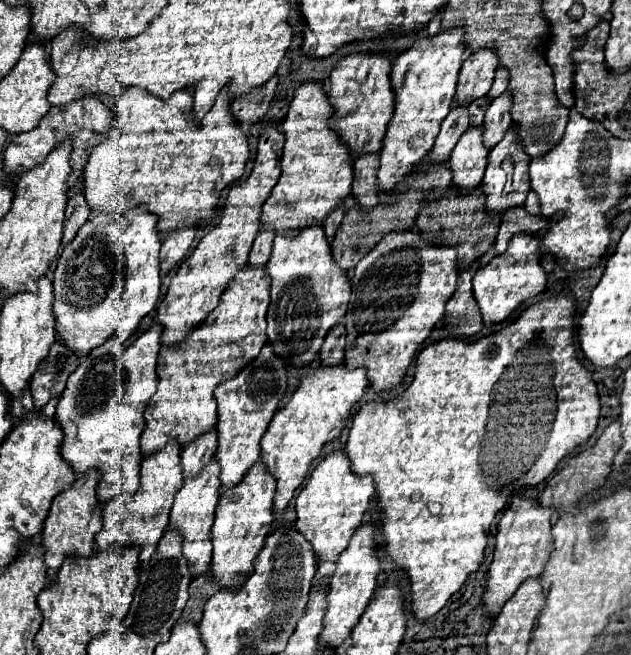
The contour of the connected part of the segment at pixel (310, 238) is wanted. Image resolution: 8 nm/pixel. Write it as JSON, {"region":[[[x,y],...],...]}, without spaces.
{"region":[[[319,223],[307,225],[291,237],[277,233],[267,273],[271,277],[271,305],[267,311],[269,341],[275,353],[289,365],[301,367],[317,357],[327,331],[343,319],[351,297],[349,277],[335,263],[325,229]]]}

